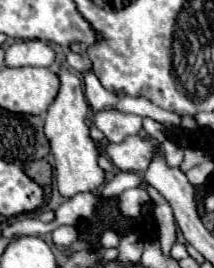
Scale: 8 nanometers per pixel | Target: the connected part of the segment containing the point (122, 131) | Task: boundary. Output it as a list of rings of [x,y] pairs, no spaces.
[[[105,110],[105,112],[97,112],[93,116],[97,128],[109,138],[109,142],[119,144],[123,142],[127,136],[137,134],[141,130],[141,116],[135,114],[121,114],[117,110]]]

